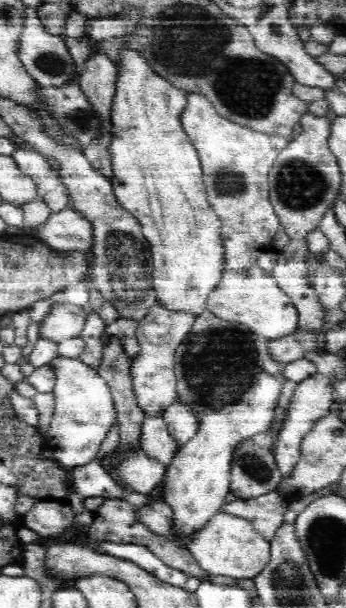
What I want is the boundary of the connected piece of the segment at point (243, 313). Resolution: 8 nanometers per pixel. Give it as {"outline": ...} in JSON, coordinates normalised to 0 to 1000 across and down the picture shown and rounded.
{"outline":[[[743,434],[691,446],[650,442],[639,451],[636,464],[627,464],[624,474],[601,485],[598,508],[630,523],[711,535],[728,546],[757,551],[775,559],[844,551],[861,535],[861,510],[844,498],[844,492],[821,482],[821,477],[809,475],[792,451],[769,449]]]}

